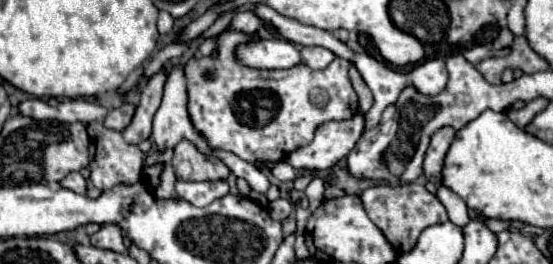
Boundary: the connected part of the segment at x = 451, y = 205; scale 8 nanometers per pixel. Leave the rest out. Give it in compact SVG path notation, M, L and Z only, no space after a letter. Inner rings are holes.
M440 186L440 188L438 188L438 200L444 204L450 222L454 222L454 224L460 226L460 228L464 228L466 222L470 222L466 202L464 202L462 198L458 198L458 194L454 194L454 192L448 190L446 186Z

